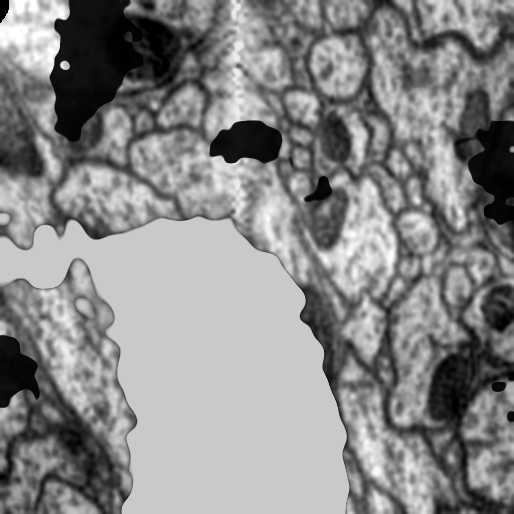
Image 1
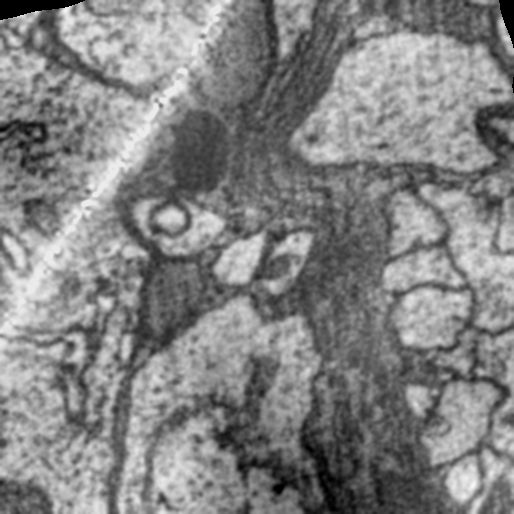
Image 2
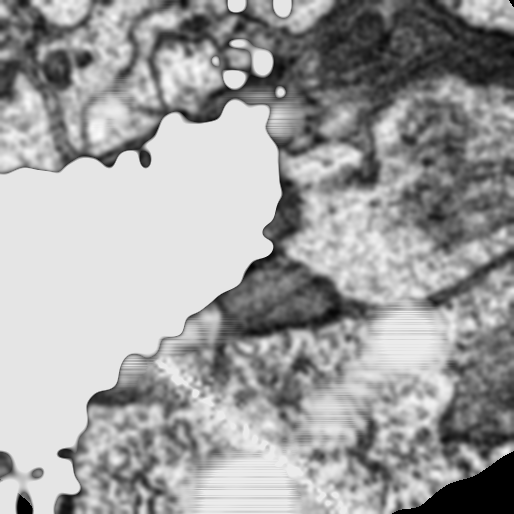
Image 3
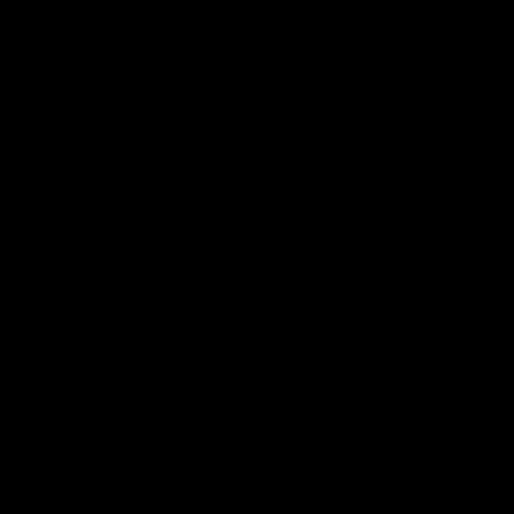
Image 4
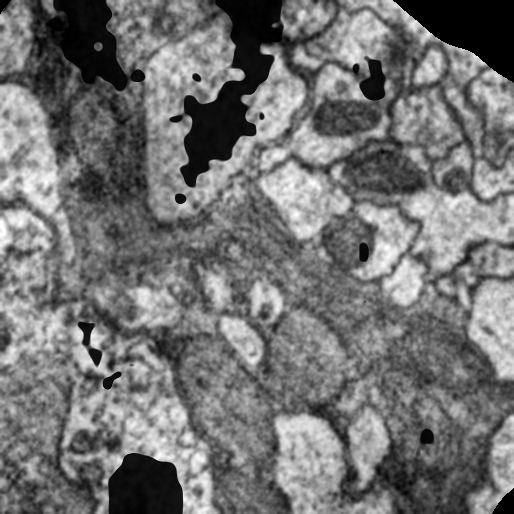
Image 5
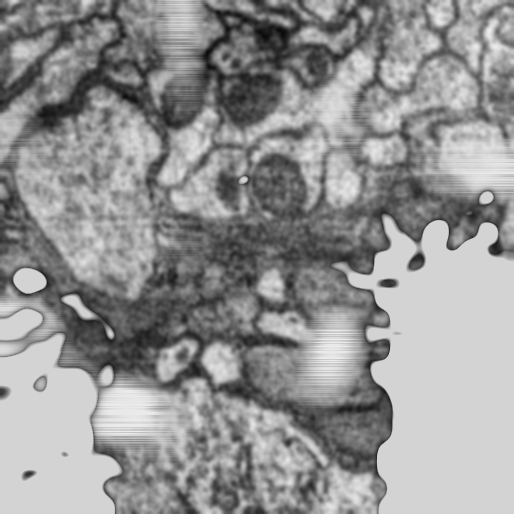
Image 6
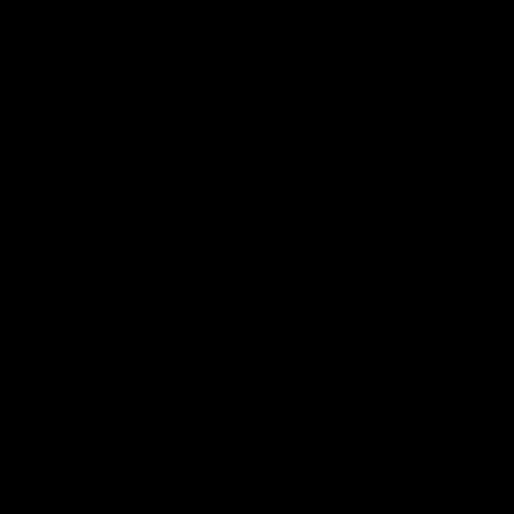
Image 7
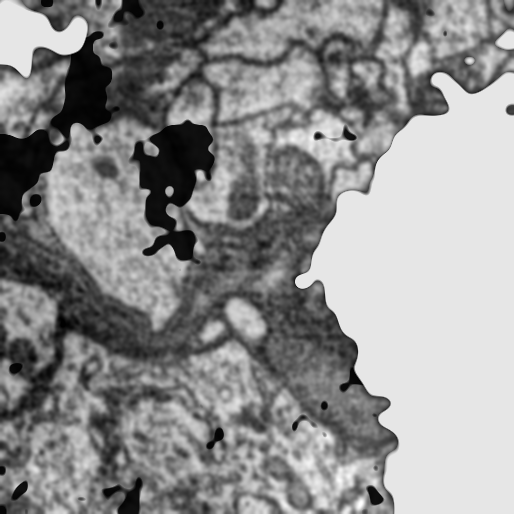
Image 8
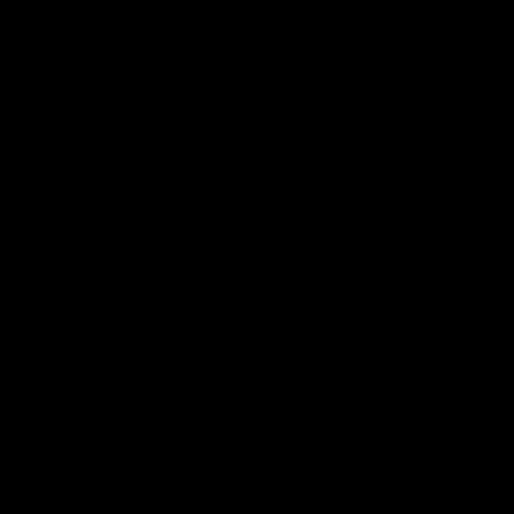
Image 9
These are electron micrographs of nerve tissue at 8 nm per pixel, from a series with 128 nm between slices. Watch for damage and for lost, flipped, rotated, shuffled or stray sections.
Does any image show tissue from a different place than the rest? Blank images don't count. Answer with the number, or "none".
1

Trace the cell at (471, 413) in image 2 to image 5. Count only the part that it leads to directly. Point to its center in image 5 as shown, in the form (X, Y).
(501, 323)

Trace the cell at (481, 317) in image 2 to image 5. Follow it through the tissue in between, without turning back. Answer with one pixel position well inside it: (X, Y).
(349, 111)

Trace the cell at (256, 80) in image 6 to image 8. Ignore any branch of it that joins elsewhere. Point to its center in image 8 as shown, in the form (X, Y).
(243, 90)

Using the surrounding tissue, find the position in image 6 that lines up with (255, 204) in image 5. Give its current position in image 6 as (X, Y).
(187, 206)

